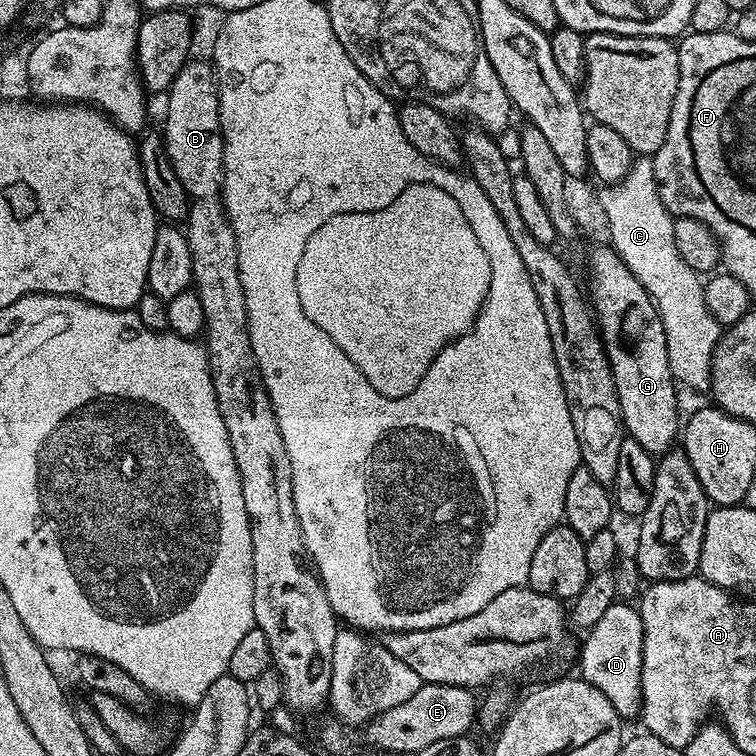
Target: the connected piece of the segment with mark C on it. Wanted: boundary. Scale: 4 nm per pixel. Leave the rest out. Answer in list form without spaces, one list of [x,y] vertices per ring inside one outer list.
[[[633,159],[628,173],[620,181],[601,187],[598,195],[606,210],[610,247],[620,255],[630,274],[642,282],[662,318],[673,379],[689,389],[707,391],[711,385],[713,350],[721,338],[722,326],[708,312],[701,277],[682,262],[674,246],[674,218],[658,194],[651,159]]]

